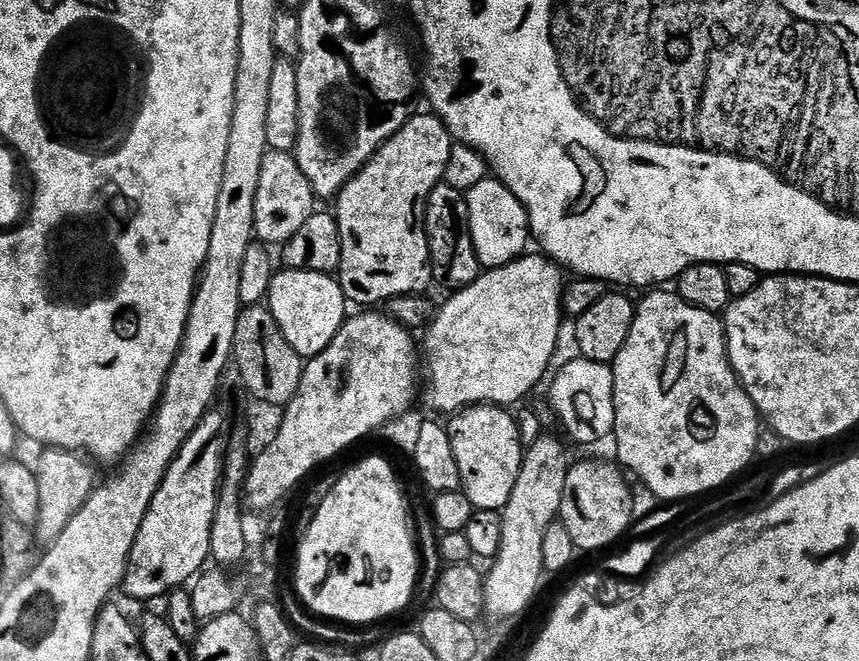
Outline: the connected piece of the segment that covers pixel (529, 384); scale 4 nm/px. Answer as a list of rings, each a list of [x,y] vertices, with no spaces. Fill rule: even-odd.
[[[525,254],[519,260],[510,262],[501,268],[494,268],[485,271],[470,286],[453,291],[452,296],[444,305],[439,305],[438,311],[435,313],[434,319],[426,329],[428,337],[422,340],[422,356],[426,361],[426,387],[422,392],[422,400],[429,404],[436,412],[448,412],[447,414],[455,414],[464,411],[466,406],[473,404],[495,404],[497,406],[513,406],[519,400],[527,401],[529,397],[536,391],[539,386],[540,379],[548,372],[548,363],[552,360],[552,355],[556,352],[556,343],[560,340],[560,320],[564,316],[564,289],[566,287],[565,269],[561,268],[555,260],[548,259],[543,254]]]

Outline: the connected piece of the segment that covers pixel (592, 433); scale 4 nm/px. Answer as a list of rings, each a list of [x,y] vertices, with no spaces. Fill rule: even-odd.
[[[575,358],[556,376],[552,384],[550,401],[554,412],[559,416],[559,423],[565,433],[569,433],[580,444],[596,444],[613,435],[616,431],[614,414],[614,378],[609,365],[593,360]]]

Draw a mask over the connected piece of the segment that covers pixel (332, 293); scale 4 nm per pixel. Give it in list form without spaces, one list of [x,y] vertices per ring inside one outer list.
[[[293,268],[277,271],[273,275],[266,307],[274,314],[286,342],[294,346],[301,358],[311,358],[326,351],[350,312],[345,294],[340,289],[340,281],[335,275]]]

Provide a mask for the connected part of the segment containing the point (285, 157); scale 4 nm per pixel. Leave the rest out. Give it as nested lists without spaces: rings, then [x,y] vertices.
[[[269,151],[262,162],[262,174],[256,195],[255,239],[268,246],[287,244],[290,238],[294,238],[294,234],[298,234],[298,230],[302,230],[302,226],[306,226],[313,212],[317,211],[316,203],[316,191],[300,169],[295,155],[292,152]]]

